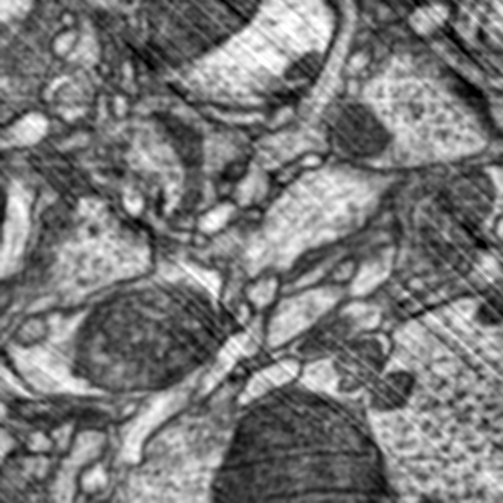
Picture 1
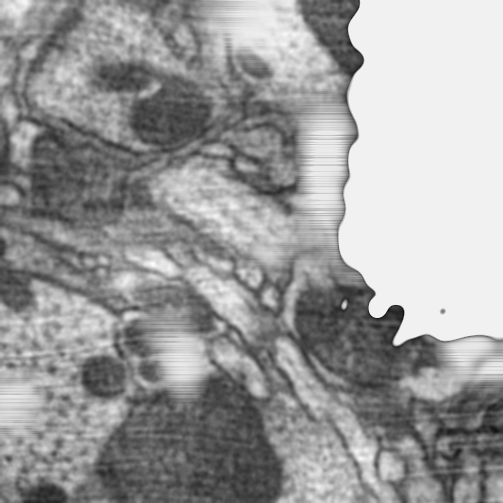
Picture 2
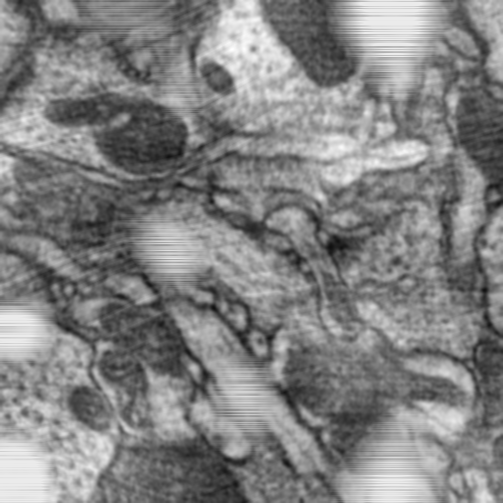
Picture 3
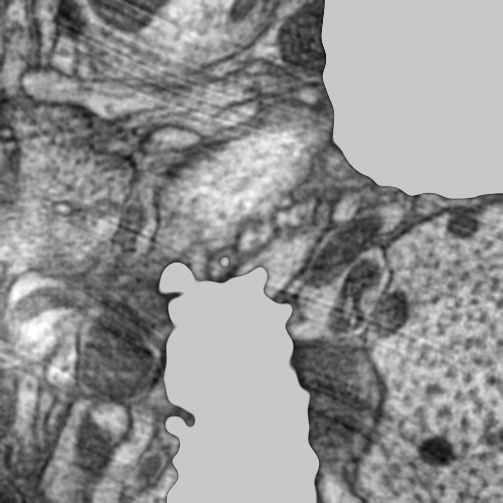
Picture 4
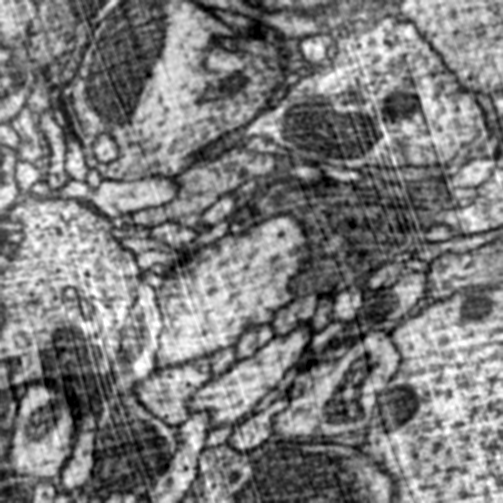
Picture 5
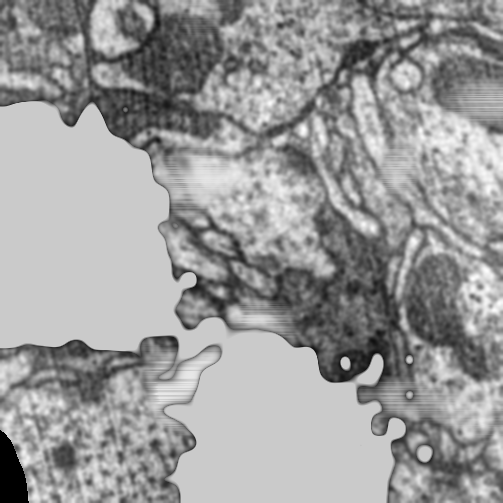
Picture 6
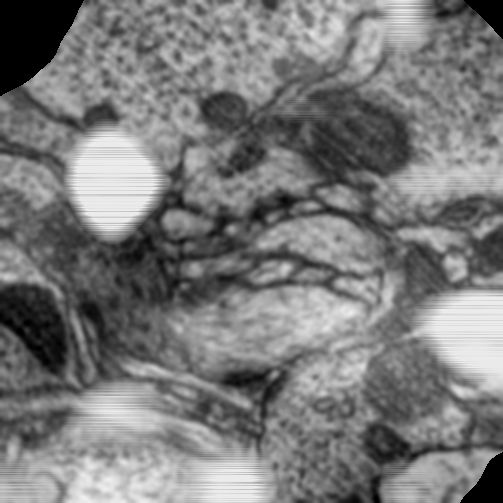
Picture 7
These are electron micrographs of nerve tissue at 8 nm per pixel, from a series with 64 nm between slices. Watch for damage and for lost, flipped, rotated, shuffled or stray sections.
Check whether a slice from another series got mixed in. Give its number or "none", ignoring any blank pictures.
none

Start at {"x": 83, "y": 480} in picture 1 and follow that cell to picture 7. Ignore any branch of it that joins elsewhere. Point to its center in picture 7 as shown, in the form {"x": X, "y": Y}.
{"x": 454, "y": 268}

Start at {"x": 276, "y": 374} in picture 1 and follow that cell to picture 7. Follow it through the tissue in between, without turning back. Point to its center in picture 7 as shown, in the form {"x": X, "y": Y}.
{"x": 344, "y": 196}

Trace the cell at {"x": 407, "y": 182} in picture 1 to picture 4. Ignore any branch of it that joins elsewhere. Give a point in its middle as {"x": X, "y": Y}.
{"x": 238, "y": 180}

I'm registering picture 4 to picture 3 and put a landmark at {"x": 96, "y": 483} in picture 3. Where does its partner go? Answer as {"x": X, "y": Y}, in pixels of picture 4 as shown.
{"x": 389, "y": 391}

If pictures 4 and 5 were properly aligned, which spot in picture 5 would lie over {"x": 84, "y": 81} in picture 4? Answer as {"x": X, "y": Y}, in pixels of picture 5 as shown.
{"x": 92, "y": 183}

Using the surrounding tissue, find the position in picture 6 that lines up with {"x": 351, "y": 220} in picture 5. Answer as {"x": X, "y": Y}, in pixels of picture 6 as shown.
{"x": 349, "y": 332}

